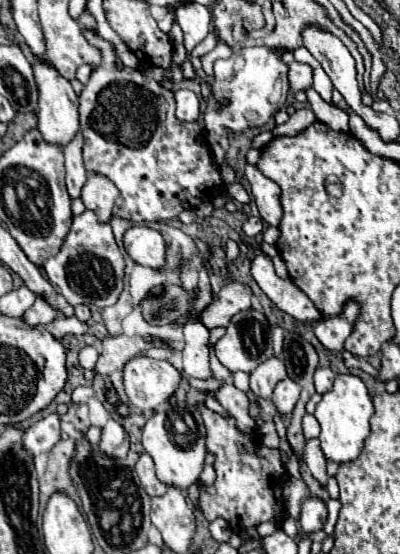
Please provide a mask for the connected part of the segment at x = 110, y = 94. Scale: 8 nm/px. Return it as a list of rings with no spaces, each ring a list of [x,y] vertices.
[[[84,30],[84,36],[102,54],[102,62],[94,66],[88,84],[80,94],[78,106],[80,130],[84,134],[84,166],[88,172],[108,176],[120,190],[120,196],[114,204],[114,216],[132,220],[136,224],[152,220],[174,220],[182,210],[196,210],[202,202],[214,200],[216,192],[222,194],[226,186],[220,168],[212,158],[212,148],[206,140],[206,134],[198,122],[180,122],[176,118],[174,92],[144,74],[124,72],[124,68],[116,64],[112,42],[104,40],[98,30]]]

